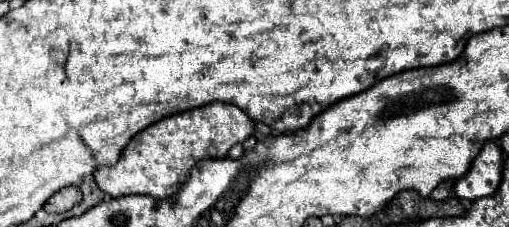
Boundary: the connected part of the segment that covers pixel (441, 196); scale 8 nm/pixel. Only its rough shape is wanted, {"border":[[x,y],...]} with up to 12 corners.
{"border":[[443,182],[431,192],[433,200],[447,200],[453,182]]}

